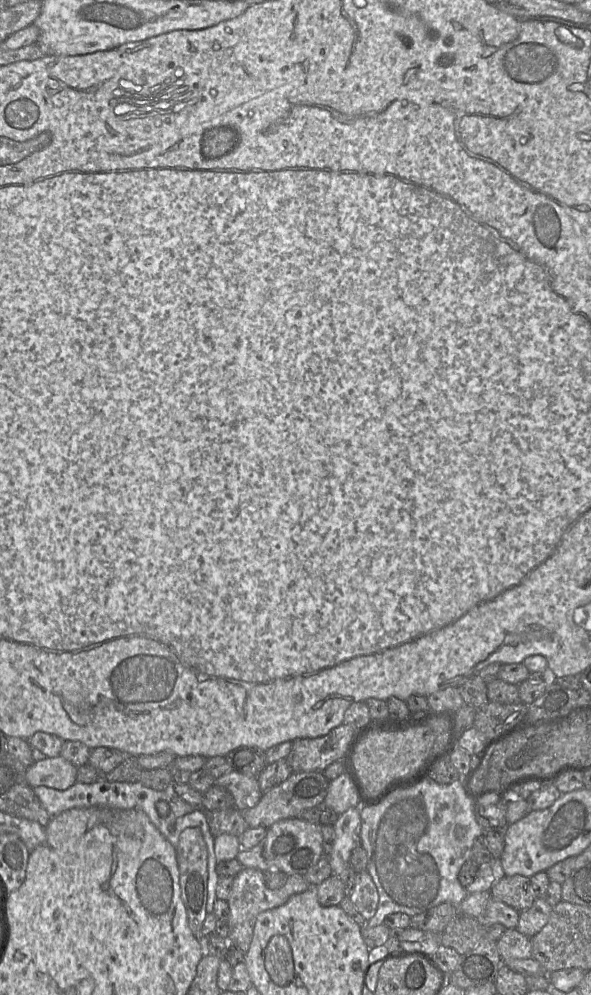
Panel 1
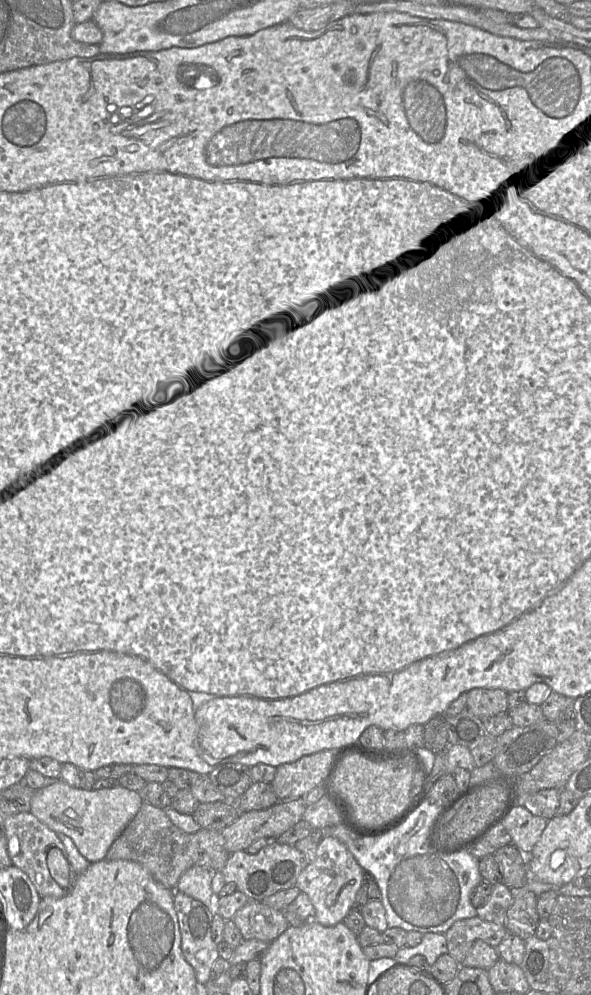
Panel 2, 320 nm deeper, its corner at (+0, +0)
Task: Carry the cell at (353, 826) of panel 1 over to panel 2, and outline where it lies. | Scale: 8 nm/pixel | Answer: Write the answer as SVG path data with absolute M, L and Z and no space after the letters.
M325 835L318 844L316 859L300 873L296 887L307 894L314 908L314 921L330 927L343 922L352 909L355 897L364 880L362 867L347 847L338 839Z

